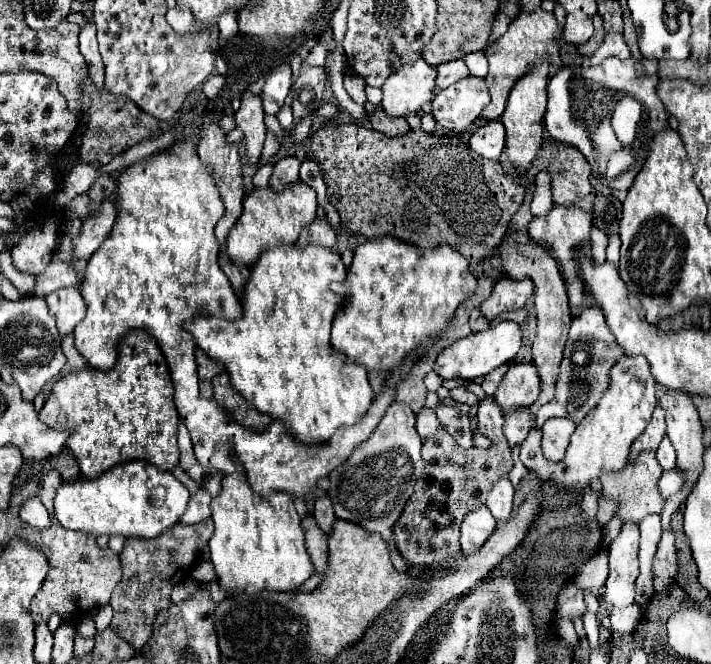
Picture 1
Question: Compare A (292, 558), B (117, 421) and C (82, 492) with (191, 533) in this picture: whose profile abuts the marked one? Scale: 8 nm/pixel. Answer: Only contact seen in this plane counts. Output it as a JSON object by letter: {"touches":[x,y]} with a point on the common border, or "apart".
{"A":{"touches":[213,530]},"B":"apart","C":{"touches":[152,537]}}

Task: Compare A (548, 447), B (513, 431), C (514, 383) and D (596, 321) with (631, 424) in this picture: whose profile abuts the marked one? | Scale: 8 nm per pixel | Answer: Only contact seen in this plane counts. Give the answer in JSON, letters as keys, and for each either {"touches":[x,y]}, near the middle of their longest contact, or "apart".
{"A":{"touches":[565,451]},"B":{"touches":[526,437]},"C":"apart","D":{"touches":[604,390]}}

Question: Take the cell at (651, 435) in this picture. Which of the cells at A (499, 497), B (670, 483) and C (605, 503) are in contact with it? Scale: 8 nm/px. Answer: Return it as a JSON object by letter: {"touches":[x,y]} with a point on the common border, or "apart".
{"A":"apart","B":"apart","C":"apart"}

